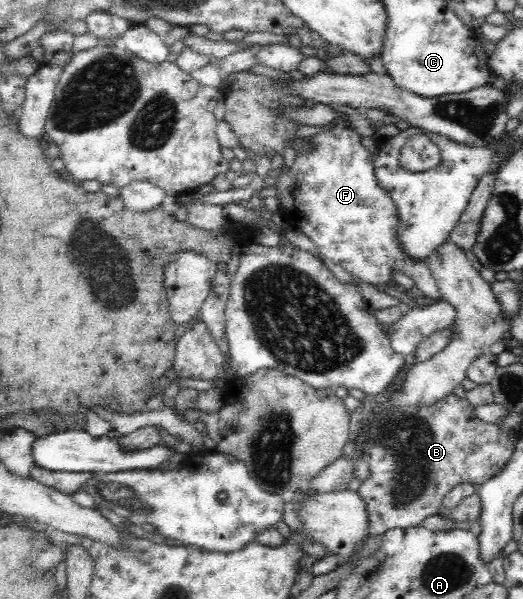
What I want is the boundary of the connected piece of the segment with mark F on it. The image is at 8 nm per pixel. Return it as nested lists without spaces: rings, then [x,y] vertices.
[[[339,125],[331,132],[322,132],[310,137],[311,142],[317,145],[317,150],[313,152],[306,152],[303,148],[309,138],[301,140],[296,147],[295,164],[288,173],[284,175],[280,173],[278,179],[269,183],[276,186],[279,191],[280,213],[287,219],[287,227],[302,229],[314,241],[322,256],[343,267],[354,279],[359,278],[365,283],[378,287],[386,285],[391,280],[392,268],[400,269],[414,281],[414,293],[420,293],[436,302],[444,302],[429,264],[422,265],[406,259],[405,253],[402,253],[398,247],[394,202],[377,186],[373,172],[373,154],[362,147],[360,136],[354,129],[350,130]]]

